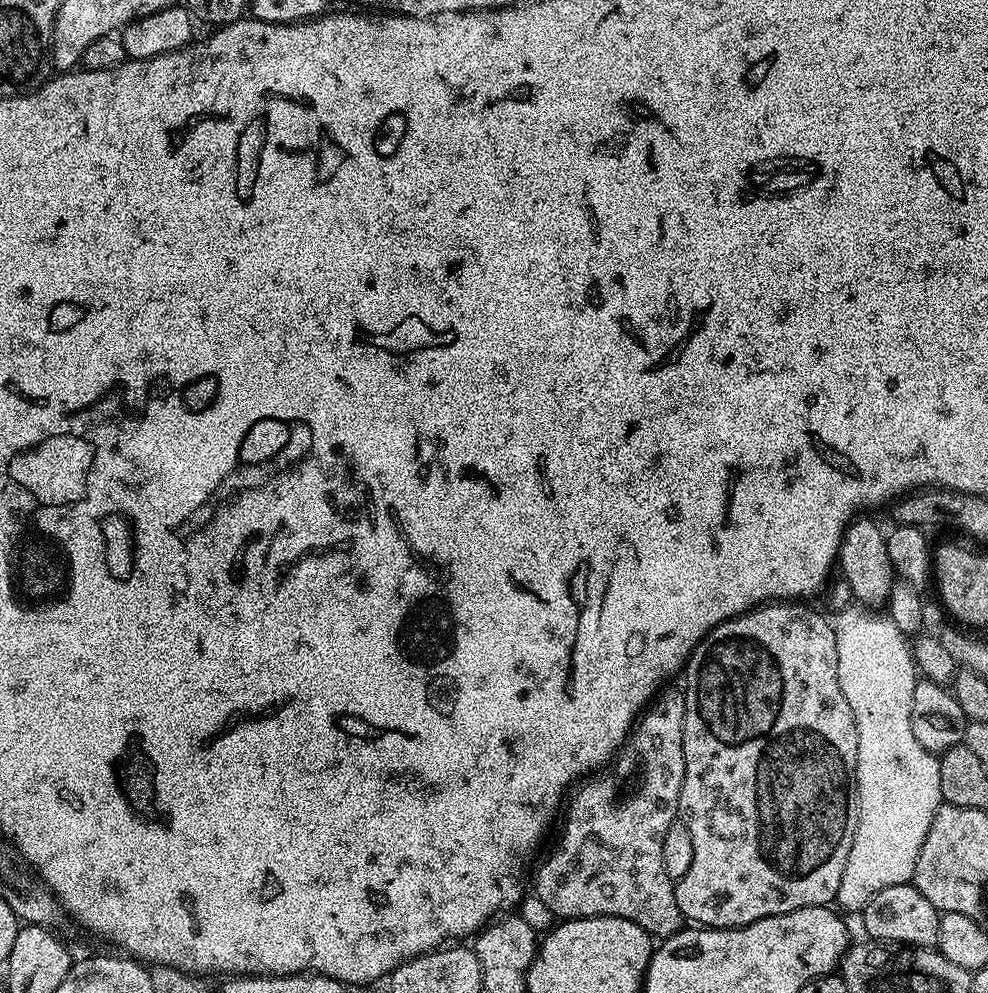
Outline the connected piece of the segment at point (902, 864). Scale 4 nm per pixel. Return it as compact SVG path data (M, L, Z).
M851 607L840 617L835 617L834 627L838 642L838 682L842 686L846 702L850 702L858 734L854 781L858 811L854 842L850 846L846 870L842 870L842 882L838 882L835 903L841 904L845 913L860 914L870 902L870 898L878 894L878 890L886 890L886 886L898 886L911 881L918 854L922 850L922 842L926 842L930 822L934 822L934 814L942 803L942 782L938 778L939 759L919 745L918 738L914 738L910 722L910 698L914 694L918 671L909 641L887 615L871 616L868 613L871 611Z

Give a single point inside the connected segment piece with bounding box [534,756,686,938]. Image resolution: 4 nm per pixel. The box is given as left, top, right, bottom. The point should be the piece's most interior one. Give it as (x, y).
(607, 861)

